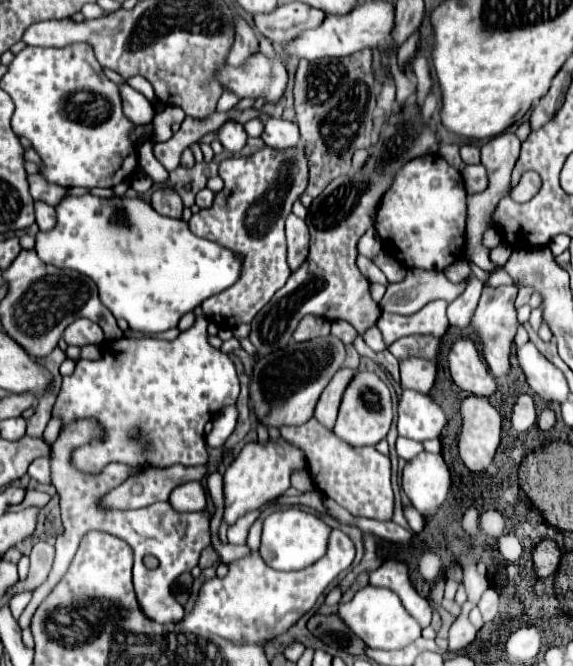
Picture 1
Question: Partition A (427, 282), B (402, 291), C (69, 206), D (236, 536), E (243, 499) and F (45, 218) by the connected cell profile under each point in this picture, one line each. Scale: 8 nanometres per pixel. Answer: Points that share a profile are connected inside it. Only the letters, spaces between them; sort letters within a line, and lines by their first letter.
A B
C
D
E
F

